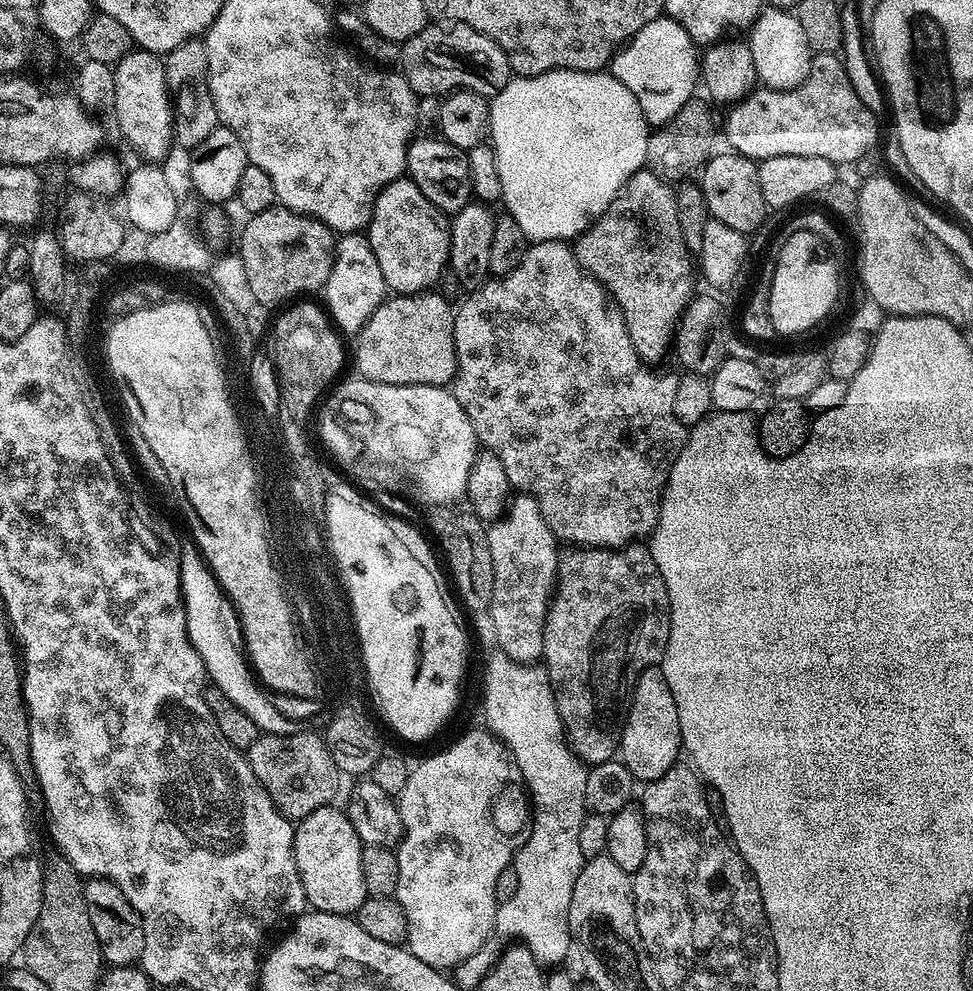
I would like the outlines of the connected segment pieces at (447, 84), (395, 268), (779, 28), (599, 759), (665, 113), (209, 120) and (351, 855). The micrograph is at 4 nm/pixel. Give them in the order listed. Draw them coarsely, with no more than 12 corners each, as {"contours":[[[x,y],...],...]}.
{"contours":[[[429,22],[403,41],[420,98],[491,98],[514,76],[504,51],[465,24]],[[414,181],[381,190],[366,235],[393,293],[436,286],[449,217]],[[765,7],[747,42],[756,79],[781,92],[814,53],[795,14]],[[651,551],[560,557],[544,654],[568,747],[613,759],[670,642]],[[661,16],[608,70],[637,98],[649,127],[695,95],[700,52]],[[197,38],[163,57],[172,135],[197,148],[220,124]],[[347,811],[295,825],[296,865],[317,912],[356,913],[369,894]]]}

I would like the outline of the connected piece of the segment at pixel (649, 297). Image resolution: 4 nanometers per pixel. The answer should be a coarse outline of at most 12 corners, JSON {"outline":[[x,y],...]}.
{"outline":[[635,172],[574,241],[641,357],[694,295],[673,185]]}

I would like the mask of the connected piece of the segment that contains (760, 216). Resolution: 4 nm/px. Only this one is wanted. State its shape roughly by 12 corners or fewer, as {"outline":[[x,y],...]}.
{"outline":[[713,155],[698,176],[708,215],[753,234],[770,212],[757,161]]}

